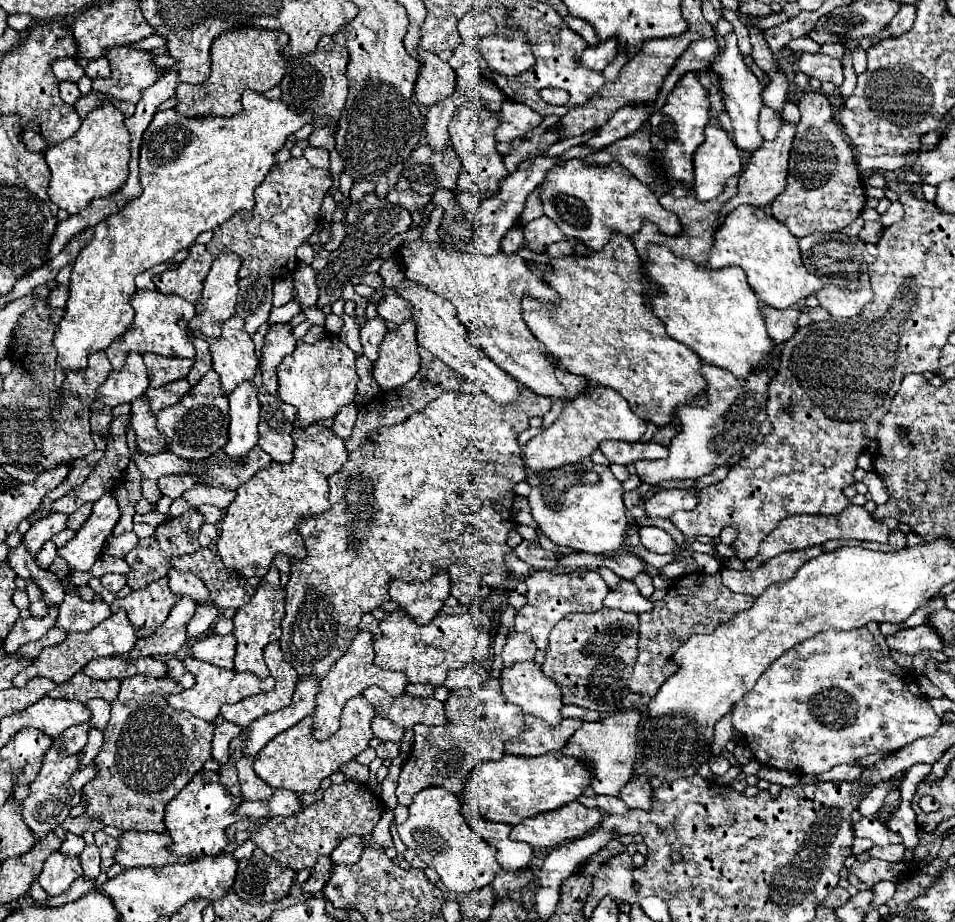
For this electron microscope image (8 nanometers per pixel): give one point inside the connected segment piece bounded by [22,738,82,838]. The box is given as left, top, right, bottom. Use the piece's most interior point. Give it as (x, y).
(47, 805)

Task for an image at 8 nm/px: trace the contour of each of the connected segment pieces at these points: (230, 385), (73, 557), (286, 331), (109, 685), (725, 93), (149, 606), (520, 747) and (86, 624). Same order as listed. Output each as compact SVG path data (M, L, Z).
M232 316L223 324L220 338L206 338L214 358L214 370L220 376L222 390L230 394L240 380L252 380L258 360L254 356L254 342L244 330L244 320Z
M106 492L100 500L94 502L94 512L86 520L86 524L76 532L74 540L58 550L58 556L62 556L70 564L70 568L88 572L100 556L102 544L106 536L112 534L118 520L118 502L112 492Z
M274 324L270 326L268 334L264 336L264 348L262 348L262 382L270 394L276 394L278 390L278 376L276 366L282 362L284 356L292 354L296 350L296 336L292 332L292 326L286 324Z
M82 672L74 674L66 684L56 686L52 692L48 692L50 698L64 698L64 700L78 700L86 704L92 698L102 698L106 702L112 702L120 692L120 680L92 680L84 676Z
M730 32L724 36L724 48L718 52L718 56L712 62L712 72L720 78L720 92L726 104L726 112L732 118L732 126L734 126L734 142L740 150L744 152L752 152L756 150L764 140L758 132L758 114L760 108L764 106L762 102L762 90L764 86L760 84L760 80L754 76L754 72L744 64L744 56L738 50L736 44L736 34Z
M160 578L120 598L120 608L124 608L130 622L140 628L140 632L136 632L138 638L148 638L164 624L176 600L178 596L168 588L168 578Z
M526 716L524 718L524 732L508 740L504 744L504 750L508 754L518 754L518 756L540 756L552 750L562 750L568 738L580 728L582 720L576 718L564 718L556 726L548 726L544 720Z
M66 592L64 602L60 604L56 626L64 628L66 632L88 632L102 620L106 620L110 614L112 612L104 600L86 602L76 592Z

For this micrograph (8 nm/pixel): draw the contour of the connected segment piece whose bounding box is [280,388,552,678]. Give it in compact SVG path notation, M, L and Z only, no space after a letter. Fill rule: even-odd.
M522 388L522 396L514 402L514 404L496 404L488 394L484 392L476 392L476 394L466 394L466 392L444 392L442 396L438 396L436 400L432 400L424 410L412 414L410 418L406 418L404 422L396 424L396 426L384 426L384 428L376 428L374 432L368 434L368 440L354 452L350 452L348 462L334 472L334 476L330 476L330 510L316 514L316 516L304 516L298 522L298 532L304 540L304 548L308 552L306 558L302 560L292 560L290 562L290 580L284 586L286 590L286 616L282 620L282 638L280 638L280 646L284 652L284 658L298 670L298 678L302 676L316 676L316 678L324 678L330 670L330 666L342 656L342 652L348 650L348 646L352 644L354 636L360 632L358 630L358 622L362 618L362 614L372 612L374 608L382 606L382 602L388 600L388 586L390 580L404 580L404 582L416 582L416 580L428 580L434 574L438 574L440 570L448 570L450 564L460 564L460 566L470 566L474 568L484 582L490 588L502 588L502 584L508 580L510 576L510 568L504 562L504 556L512 552L512 548L506 544L506 536L508 532L514 528L512 518L512 502L516 498L514 494L514 484L522 482L526 476L526 466L520 454L520 444L516 442L518 434L522 430L528 428L528 420L532 416L544 416L548 410L552 408L552 400L538 396L536 392Z

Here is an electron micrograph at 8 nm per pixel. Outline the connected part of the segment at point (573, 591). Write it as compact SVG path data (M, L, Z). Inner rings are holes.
M536 570L526 578L528 584L528 606L520 608L516 614L514 628L530 632L538 650L546 650L548 646L548 634L550 630L566 616L574 612L596 612L602 608L602 600L608 594L608 586L602 580L598 572L592 570L574 570L568 574L554 574L554 572L544 572Z

